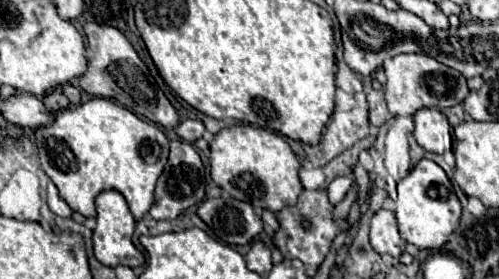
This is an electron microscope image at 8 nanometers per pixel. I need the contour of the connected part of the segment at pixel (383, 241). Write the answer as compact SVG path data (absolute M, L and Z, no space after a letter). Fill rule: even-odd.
M380 209L374 217L372 217L372 225L370 225L370 243L374 247L376 253L384 255L392 255L394 259L398 259L404 253L404 245L406 241L400 237L398 227L396 227L396 217L392 211Z

